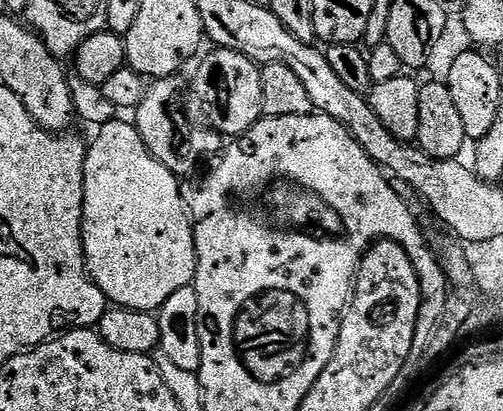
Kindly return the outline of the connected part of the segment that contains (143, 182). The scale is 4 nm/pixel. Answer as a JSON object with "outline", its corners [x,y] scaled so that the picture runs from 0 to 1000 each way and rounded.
{"outline":[[[225,292],[197,309],[193,326],[199,328],[179,345],[167,380],[167,635],[183,684],[205,710],[217,737],[249,745],[260,754],[310,759],[316,757],[322,740],[330,740],[330,730],[338,730],[338,720],[346,720],[346,710],[354,710],[354,701],[384,693],[390,672],[390,586],[382,572],[386,540],[370,509],[368,474],[366,482],[358,474],[360,436],[342,423],[338,409],[324,404],[294,367],[282,331],[270,319],[270,309],[260,294],[239,294]]]}

